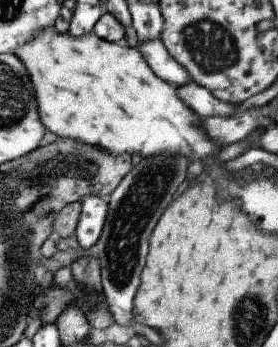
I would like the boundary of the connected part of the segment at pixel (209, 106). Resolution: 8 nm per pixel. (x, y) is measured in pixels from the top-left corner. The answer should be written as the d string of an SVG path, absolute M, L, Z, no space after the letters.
M193 80L175 87L177 97L199 117L225 117L236 110L237 105L218 100L208 89Z

